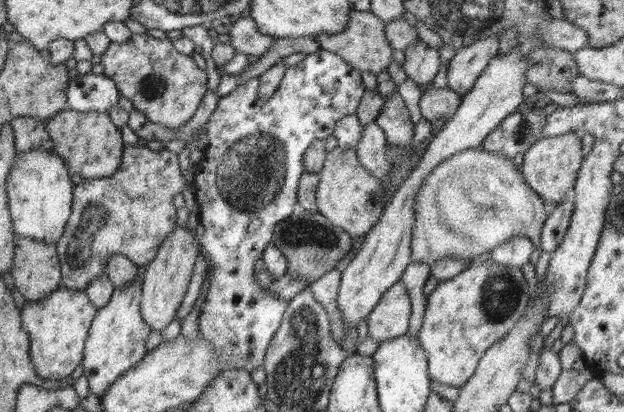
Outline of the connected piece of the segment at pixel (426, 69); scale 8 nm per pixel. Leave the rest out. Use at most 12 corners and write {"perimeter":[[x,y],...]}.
{"perimeter":[[422,39],[403,50],[402,66],[418,84],[433,81],[440,70],[438,49]]}

